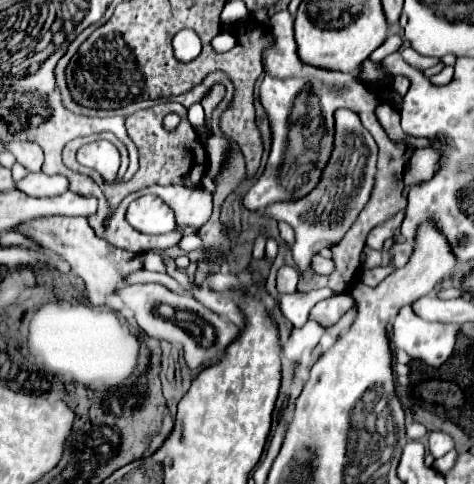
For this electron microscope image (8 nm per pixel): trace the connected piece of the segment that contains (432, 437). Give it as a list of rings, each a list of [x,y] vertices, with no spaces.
[[[443,432],[429,434],[429,452],[435,460],[441,458],[443,454],[447,454],[449,450],[453,450],[453,440],[447,438],[447,434],[443,434]]]

